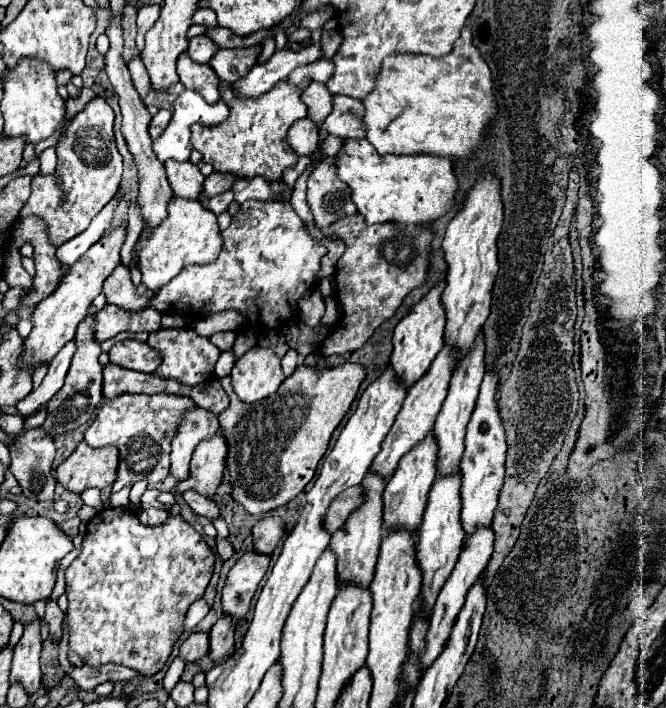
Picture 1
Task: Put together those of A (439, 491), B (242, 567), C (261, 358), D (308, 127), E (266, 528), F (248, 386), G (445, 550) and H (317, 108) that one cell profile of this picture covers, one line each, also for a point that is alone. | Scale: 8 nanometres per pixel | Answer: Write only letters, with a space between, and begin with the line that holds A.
A G
B
C F
D
E
H

